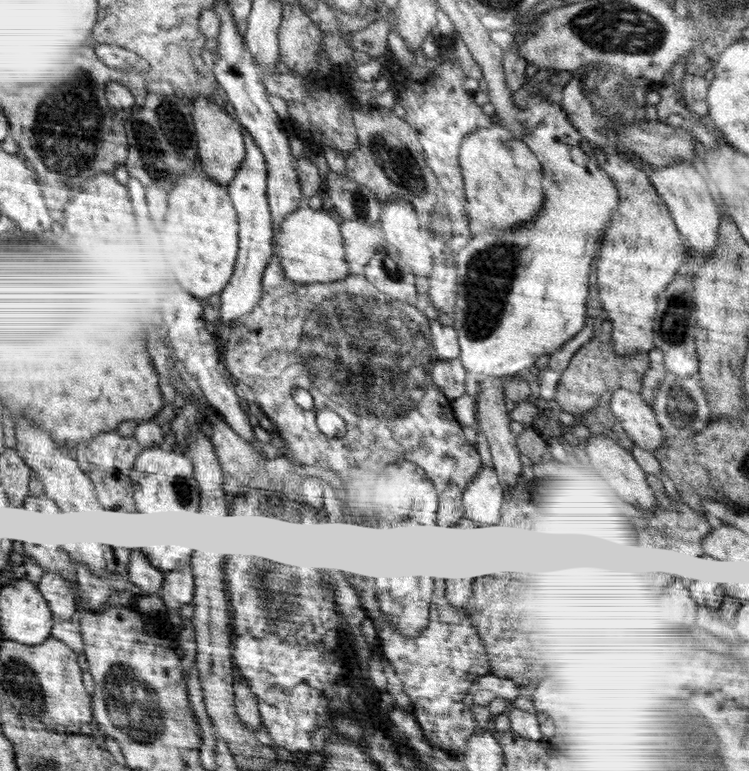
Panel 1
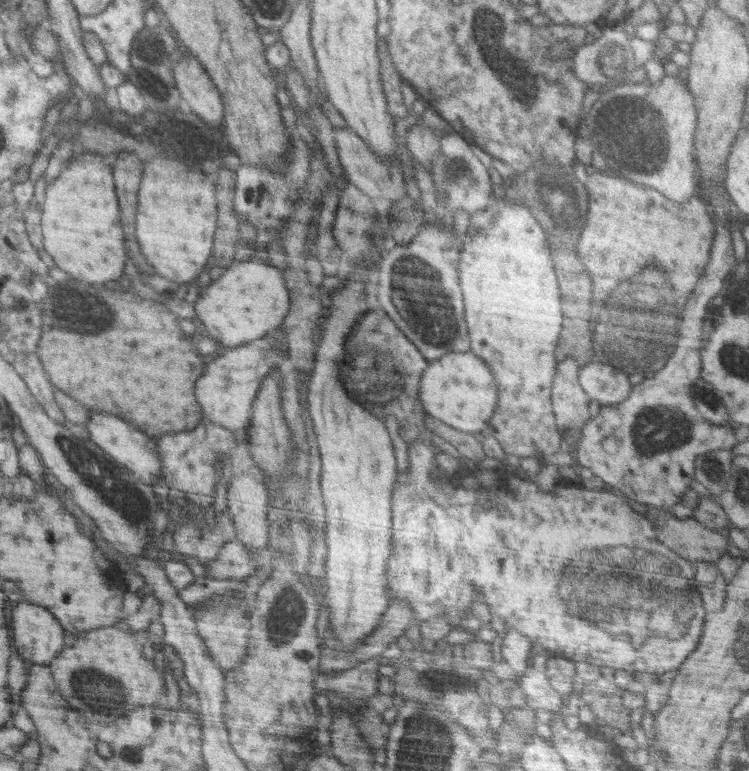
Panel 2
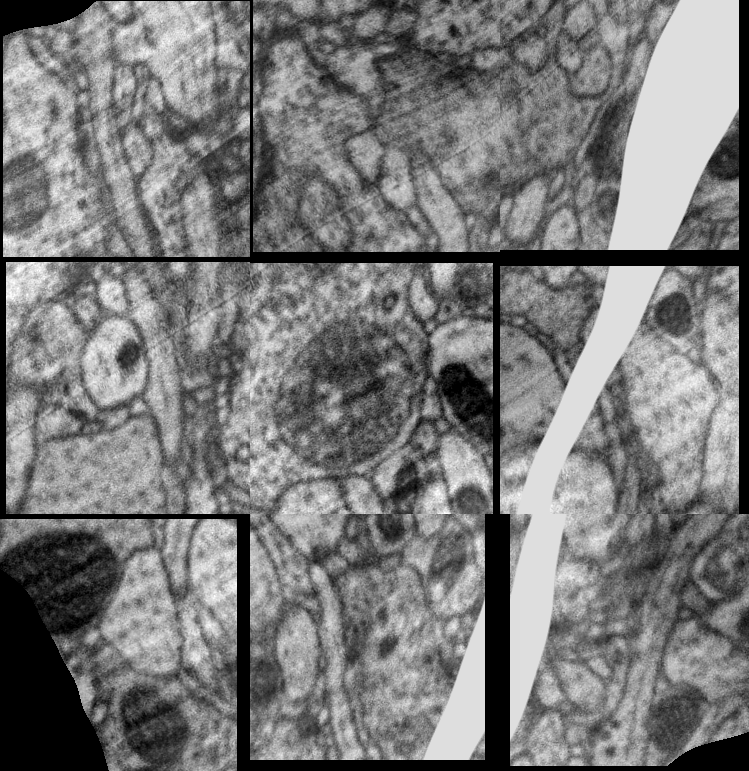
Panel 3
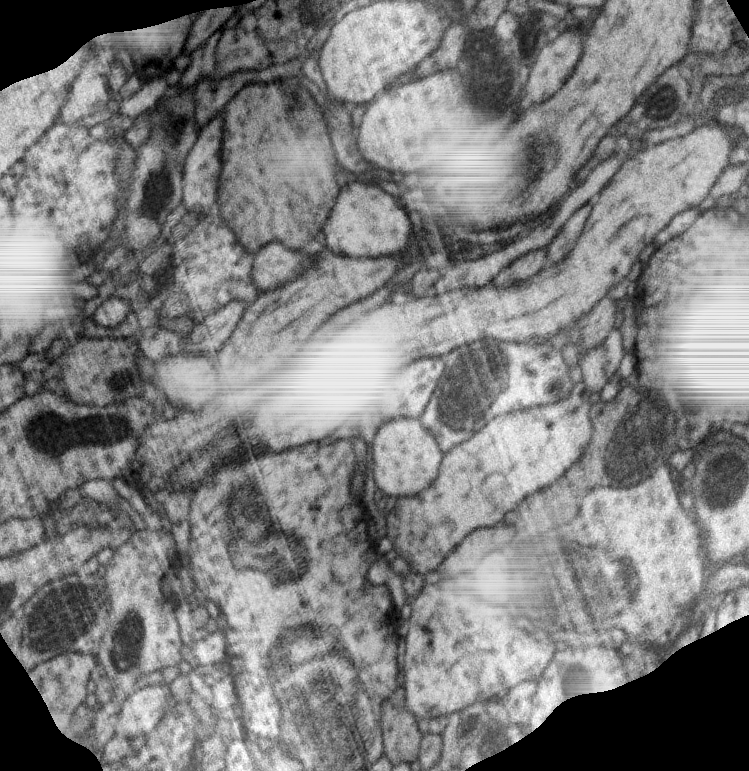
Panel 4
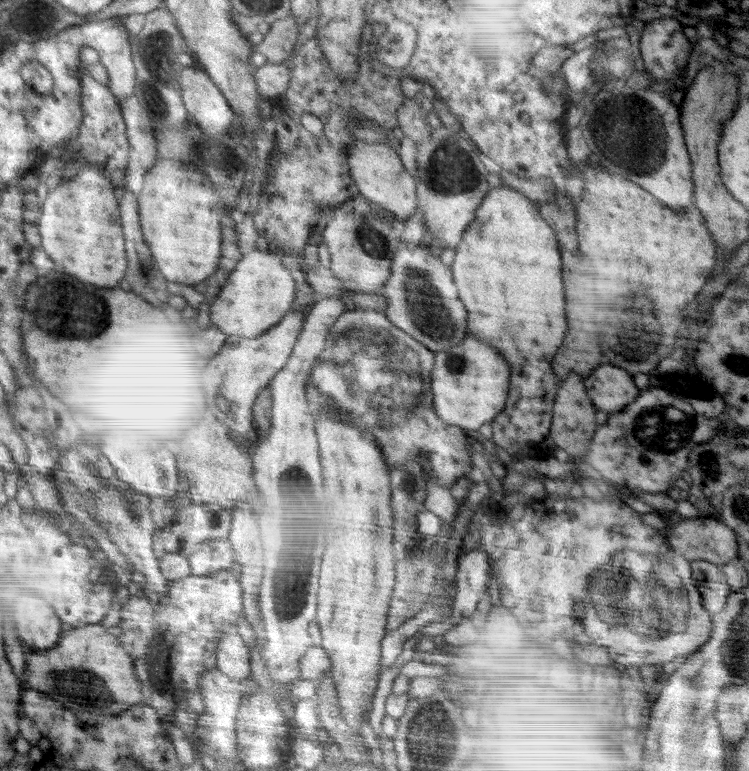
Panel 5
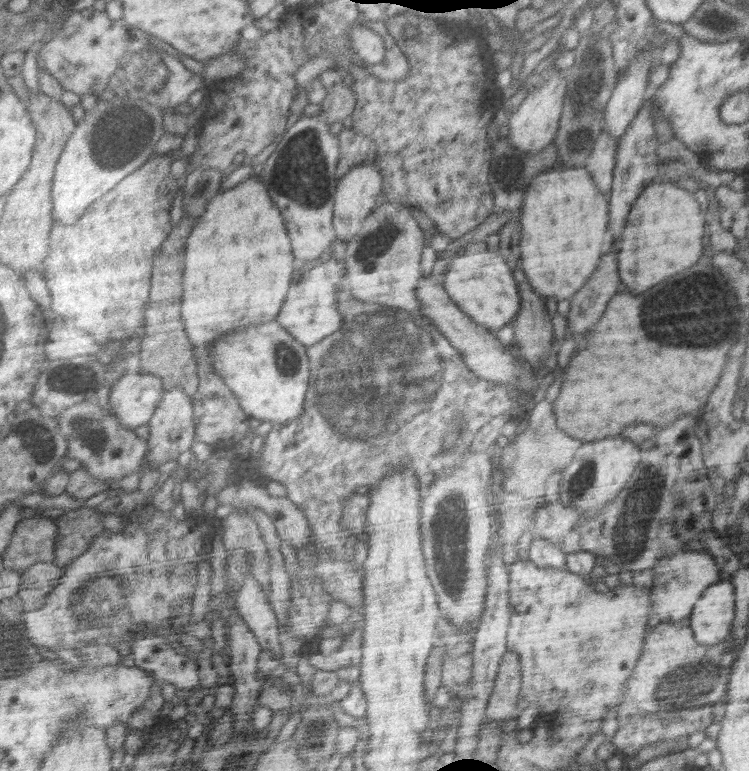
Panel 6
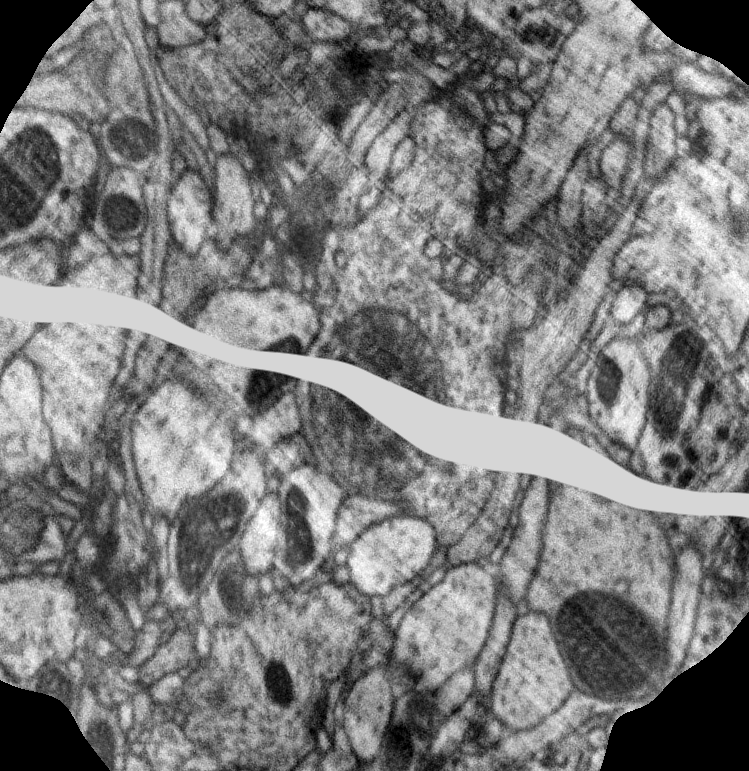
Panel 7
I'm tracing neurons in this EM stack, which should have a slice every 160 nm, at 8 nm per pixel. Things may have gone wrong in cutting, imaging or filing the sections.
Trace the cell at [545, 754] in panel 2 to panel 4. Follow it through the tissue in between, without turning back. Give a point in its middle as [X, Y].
[141, 712]

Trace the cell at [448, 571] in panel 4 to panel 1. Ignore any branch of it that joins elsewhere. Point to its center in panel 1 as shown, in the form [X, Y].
[618, 468]

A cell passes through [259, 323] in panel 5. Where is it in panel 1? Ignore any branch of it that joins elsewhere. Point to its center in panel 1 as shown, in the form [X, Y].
[311, 248]

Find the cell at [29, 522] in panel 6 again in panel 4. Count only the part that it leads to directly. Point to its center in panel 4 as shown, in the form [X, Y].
[402, 737]

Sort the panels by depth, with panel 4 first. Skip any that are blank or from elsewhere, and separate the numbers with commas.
4, 2, 5, 6, 7, 3, 1

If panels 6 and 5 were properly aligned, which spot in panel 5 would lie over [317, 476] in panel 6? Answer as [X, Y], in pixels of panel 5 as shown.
[431, 476]

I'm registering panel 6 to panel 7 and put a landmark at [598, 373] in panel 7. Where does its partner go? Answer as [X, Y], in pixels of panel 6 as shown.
[563, 488]

